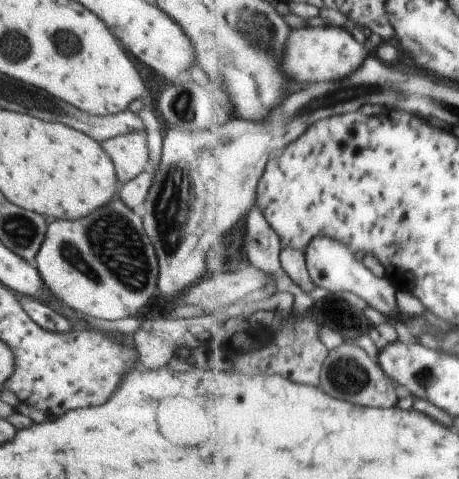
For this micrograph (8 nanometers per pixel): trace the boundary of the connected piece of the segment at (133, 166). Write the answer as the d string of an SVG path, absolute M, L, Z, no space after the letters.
M148 130L120 134L101 142L101 147L112 160L117 180L128 182L138 176L148 162Z

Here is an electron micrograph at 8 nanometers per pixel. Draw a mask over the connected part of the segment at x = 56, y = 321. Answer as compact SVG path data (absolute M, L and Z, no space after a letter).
M18 294L18 296L20 298L20 306L22 306L28 316L44 328L44 330L60 334L66 334L67 332L72 332L72 330L77 330L78 324L74 326L68 318L64 318L60 312L52 310L52 308L43 301L35 300L32 297L22 294Z

